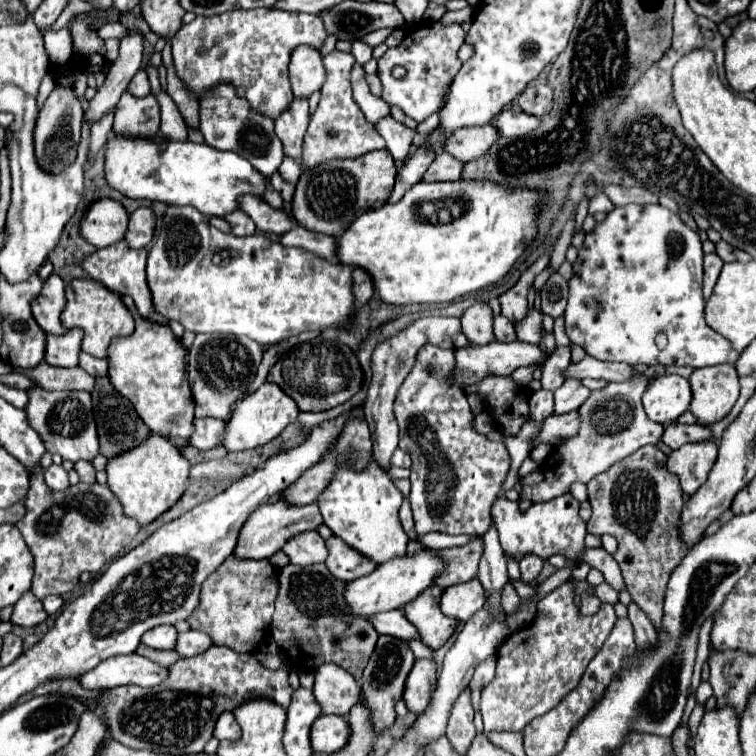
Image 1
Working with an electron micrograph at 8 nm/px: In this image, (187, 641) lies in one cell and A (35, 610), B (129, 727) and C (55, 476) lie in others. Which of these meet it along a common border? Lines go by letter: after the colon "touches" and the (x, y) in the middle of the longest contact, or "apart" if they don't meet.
A: apart
B: touches (197, 653)
C: apart

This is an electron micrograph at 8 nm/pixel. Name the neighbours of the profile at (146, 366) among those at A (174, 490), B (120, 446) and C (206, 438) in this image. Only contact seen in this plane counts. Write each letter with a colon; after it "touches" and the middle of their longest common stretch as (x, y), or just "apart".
A: touches (160, 435)
B: touches (130, 403)
C: touches (193, 429)

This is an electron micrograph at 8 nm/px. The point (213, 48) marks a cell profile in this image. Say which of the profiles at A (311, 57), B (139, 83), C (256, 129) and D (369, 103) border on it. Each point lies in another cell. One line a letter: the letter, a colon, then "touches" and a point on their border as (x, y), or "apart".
A: touches (289, 61)
B: apart
C: touches (238, 95)
D: apart

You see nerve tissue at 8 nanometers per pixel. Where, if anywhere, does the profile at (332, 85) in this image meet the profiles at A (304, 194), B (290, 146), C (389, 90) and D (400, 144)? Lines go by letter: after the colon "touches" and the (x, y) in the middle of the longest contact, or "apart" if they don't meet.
A: touches (345, 157)
B: touches (302, 141)
C: apart
D: touches (380, 136)

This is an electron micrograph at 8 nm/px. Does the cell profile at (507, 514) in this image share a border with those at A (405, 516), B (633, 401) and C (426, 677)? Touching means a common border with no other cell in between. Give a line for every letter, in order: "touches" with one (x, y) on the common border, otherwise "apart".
A: apart
B: touches (551, 499)
C: apart

